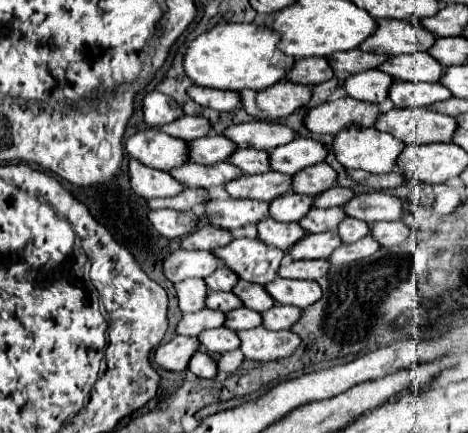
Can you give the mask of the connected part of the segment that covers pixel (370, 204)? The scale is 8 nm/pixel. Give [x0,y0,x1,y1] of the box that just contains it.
[344,191,404,223]

